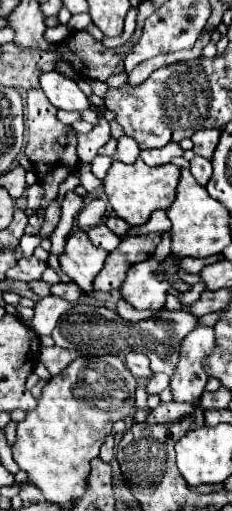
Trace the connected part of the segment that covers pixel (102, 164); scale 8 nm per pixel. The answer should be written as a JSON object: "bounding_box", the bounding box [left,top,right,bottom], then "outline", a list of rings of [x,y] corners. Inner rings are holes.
{"bounding_box":[91,157,113,177],"outline":[[[95,157],[93,159],[93,163],[91,163],[91,169],[93,169],[93,173],[95,173],[95,177],[105,177],[105,173],[107,173],[107,169],[111,167],[111,163],[113,163],[113,159],[111,157]]]}

